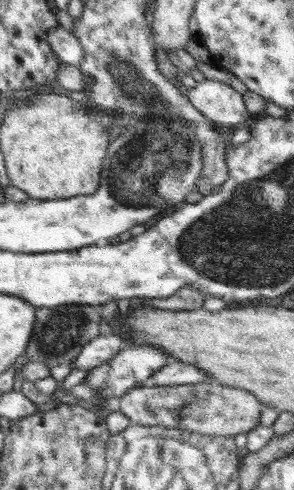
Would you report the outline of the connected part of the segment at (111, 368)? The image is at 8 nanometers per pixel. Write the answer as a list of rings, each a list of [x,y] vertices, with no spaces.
[[[134,345],[132,348],[128,348],[128,350],[120,351],[111,360],[98,366],[96,369],[89,370],[89,375],[84,383],[107,398],[104,402],[96,404],[101,406],[102,412],[105,413],[104,407],[111,397],[122,397],[130,389],[143,387],[144,382],[148,378],[151,378],[157,371],[160,371],[173,361],[173,356],[160,348]]]

